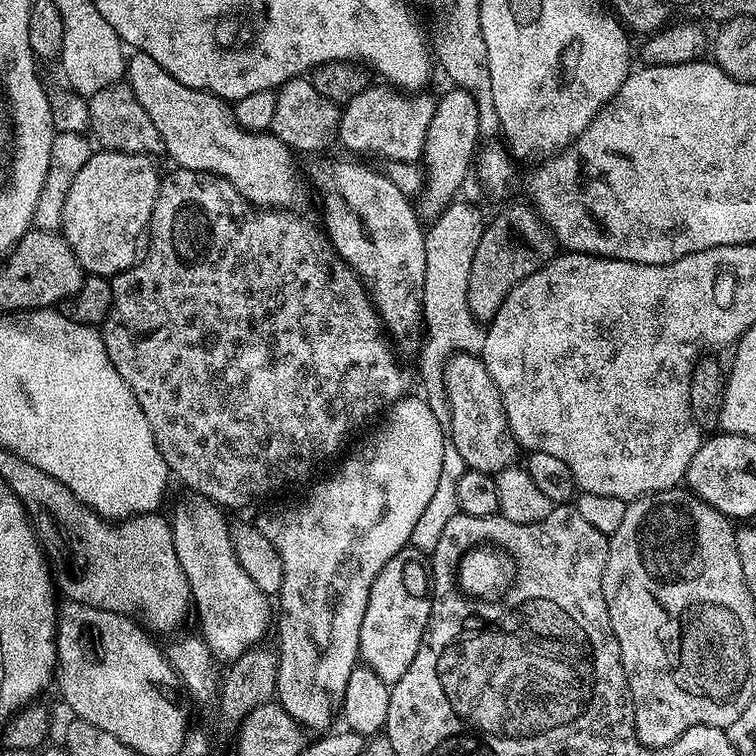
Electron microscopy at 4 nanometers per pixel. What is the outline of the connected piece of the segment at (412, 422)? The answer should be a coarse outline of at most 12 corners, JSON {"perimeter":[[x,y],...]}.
{"perimeter":[[423,395],[297,508],[284,570],[275,695],[333,727],[370,586],[442,474]]}

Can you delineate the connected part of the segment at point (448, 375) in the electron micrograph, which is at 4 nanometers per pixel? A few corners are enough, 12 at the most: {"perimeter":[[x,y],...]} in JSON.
{"perimeter":[[483,359],[444,363],[447,431],[465,469],[513,467],[518,445]]}

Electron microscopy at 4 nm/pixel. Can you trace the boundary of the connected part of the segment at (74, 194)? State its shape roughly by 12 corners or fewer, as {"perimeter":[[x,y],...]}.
{"perimeter":[[96,150],[60,227],[85,273],[137,263],[162,179],[142,154]]}

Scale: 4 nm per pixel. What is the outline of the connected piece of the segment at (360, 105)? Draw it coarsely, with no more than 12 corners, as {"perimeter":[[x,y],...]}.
{"perimeter":[[387,87],[343,105],[339,143],[419,161],[430,115]]}

